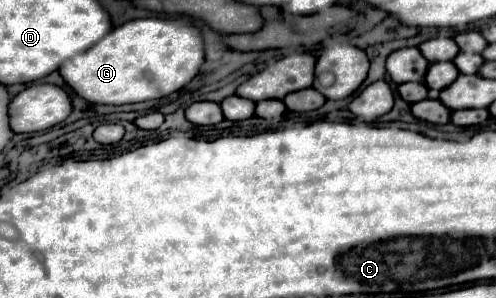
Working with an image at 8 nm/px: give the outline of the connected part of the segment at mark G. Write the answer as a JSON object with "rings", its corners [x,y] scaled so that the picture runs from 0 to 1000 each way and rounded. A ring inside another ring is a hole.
{"rings":[[[268,64],[256,70],[171,178],[159,178],[119,225],[131,279],[175,346],[252,352],[333,326],[373,292],[413,205],[409,131],[373,64]]]}

